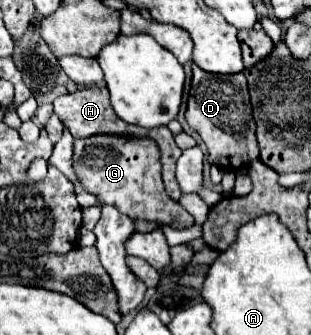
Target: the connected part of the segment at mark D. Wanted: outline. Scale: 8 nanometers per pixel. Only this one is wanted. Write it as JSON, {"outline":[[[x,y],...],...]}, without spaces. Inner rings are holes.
{"outline":[[[193,64],[193,78],[191,78],[185,120],[205,142],[211,164],[217,164],[225,170],[239,170],[259,154],[259,146],[255,140],[255,120],[251,116],[247,78],[243,72],[219,76],[205,72],[197,64]]]}

